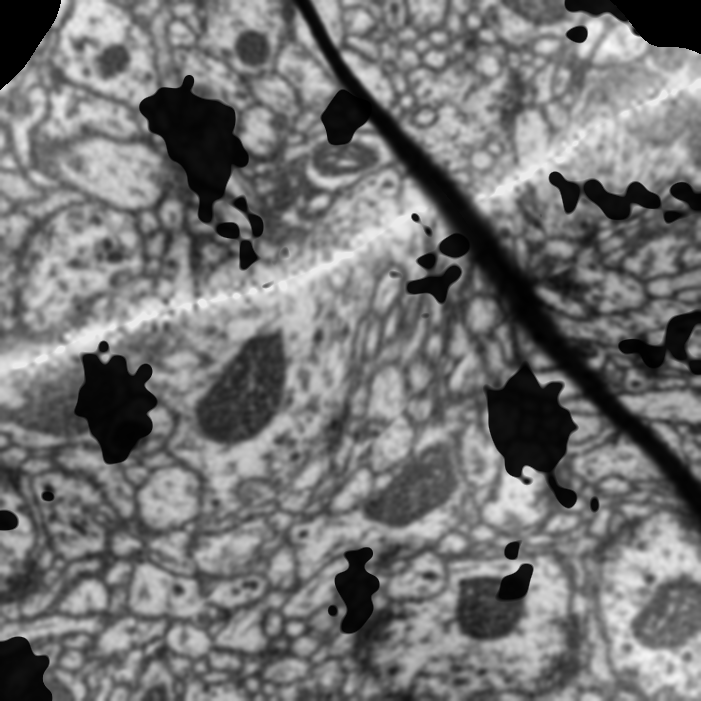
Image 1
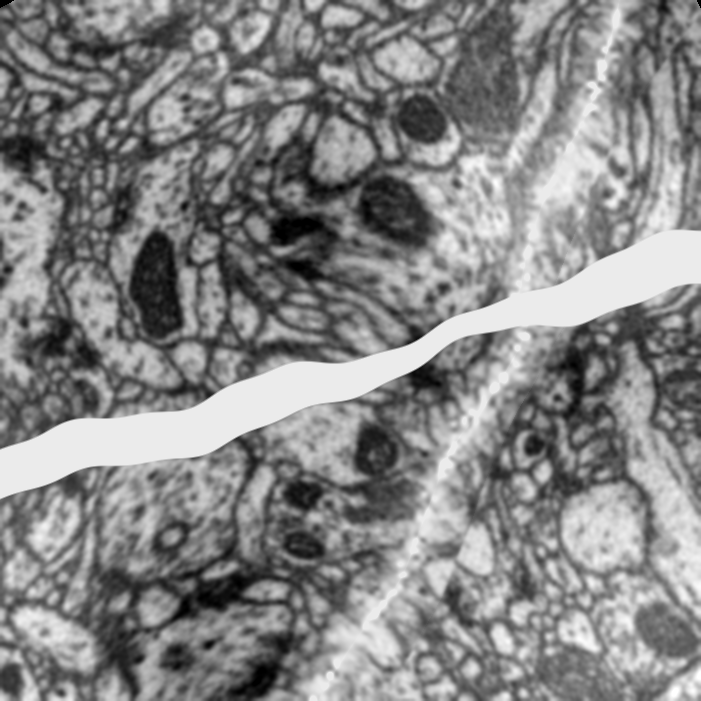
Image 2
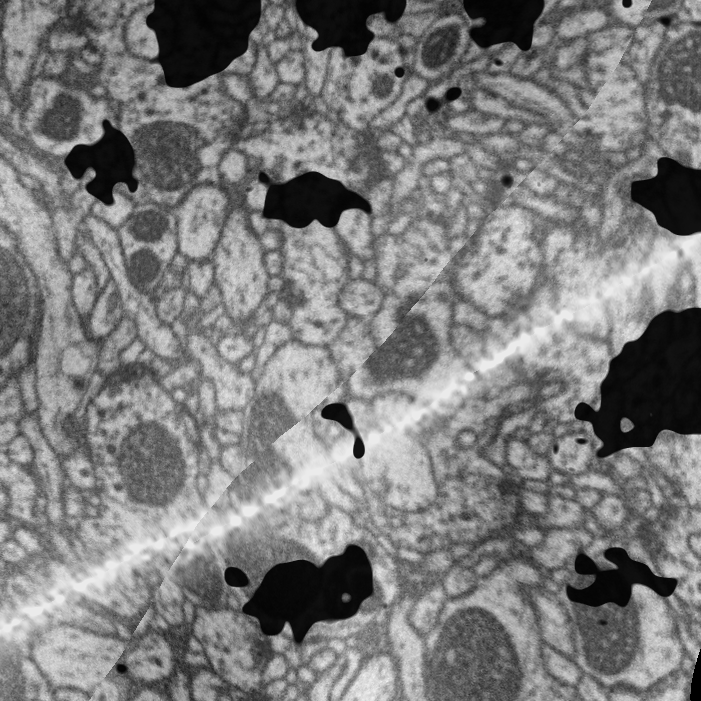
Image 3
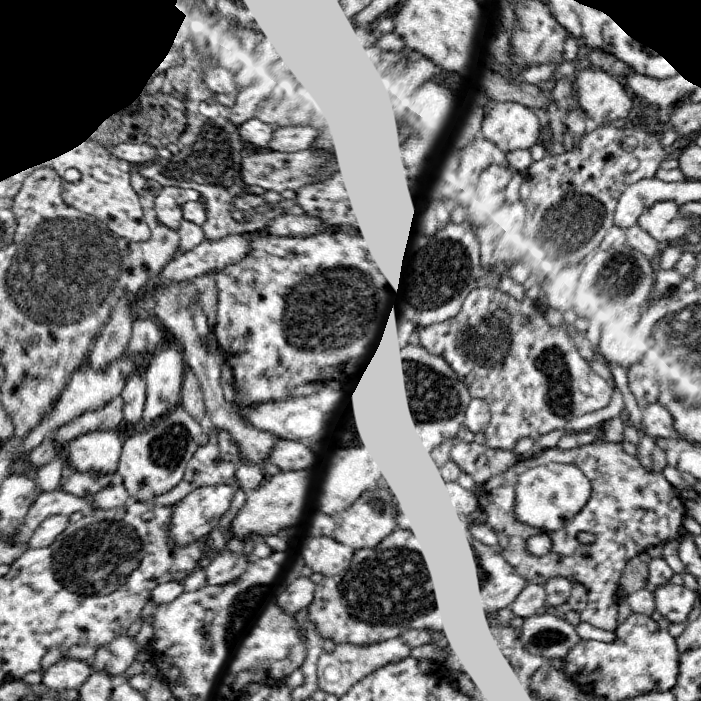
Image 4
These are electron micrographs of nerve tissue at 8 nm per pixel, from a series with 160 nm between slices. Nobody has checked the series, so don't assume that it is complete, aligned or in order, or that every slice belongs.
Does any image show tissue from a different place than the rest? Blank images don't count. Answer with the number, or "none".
none

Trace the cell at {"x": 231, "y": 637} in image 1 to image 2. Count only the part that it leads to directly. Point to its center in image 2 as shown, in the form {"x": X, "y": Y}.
{"x": 154, "y": 225}

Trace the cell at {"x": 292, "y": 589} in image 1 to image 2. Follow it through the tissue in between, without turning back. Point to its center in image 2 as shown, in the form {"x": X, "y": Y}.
{"x": 220, "y": 156}

